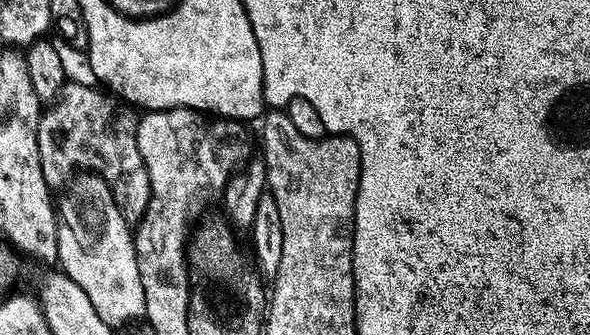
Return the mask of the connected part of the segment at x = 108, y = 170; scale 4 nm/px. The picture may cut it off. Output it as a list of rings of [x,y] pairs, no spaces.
[[[65,84],[59,97],[51,102],[40,114],[38,127],[38,153],[42,163],[42,175],[48,180],[49,186],[63,186],[77,171],[98,171],[107,181],[117,199],[123,193],[137,193],[141,199],[147,198],[151,191],[146,163],[142,159],[140,140],[136,134],[137,114],[131,104],[117,99],[115,96],[103,97],[99,88],[91,85]]]

